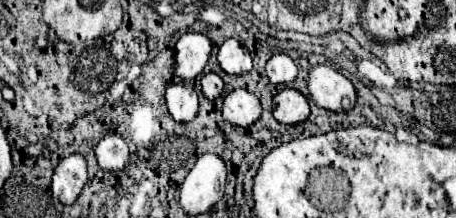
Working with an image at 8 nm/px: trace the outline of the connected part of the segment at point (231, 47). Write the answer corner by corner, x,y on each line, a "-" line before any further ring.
229,38
219,46
217,60
227,74
247,74
253,66
249,50
235,38

